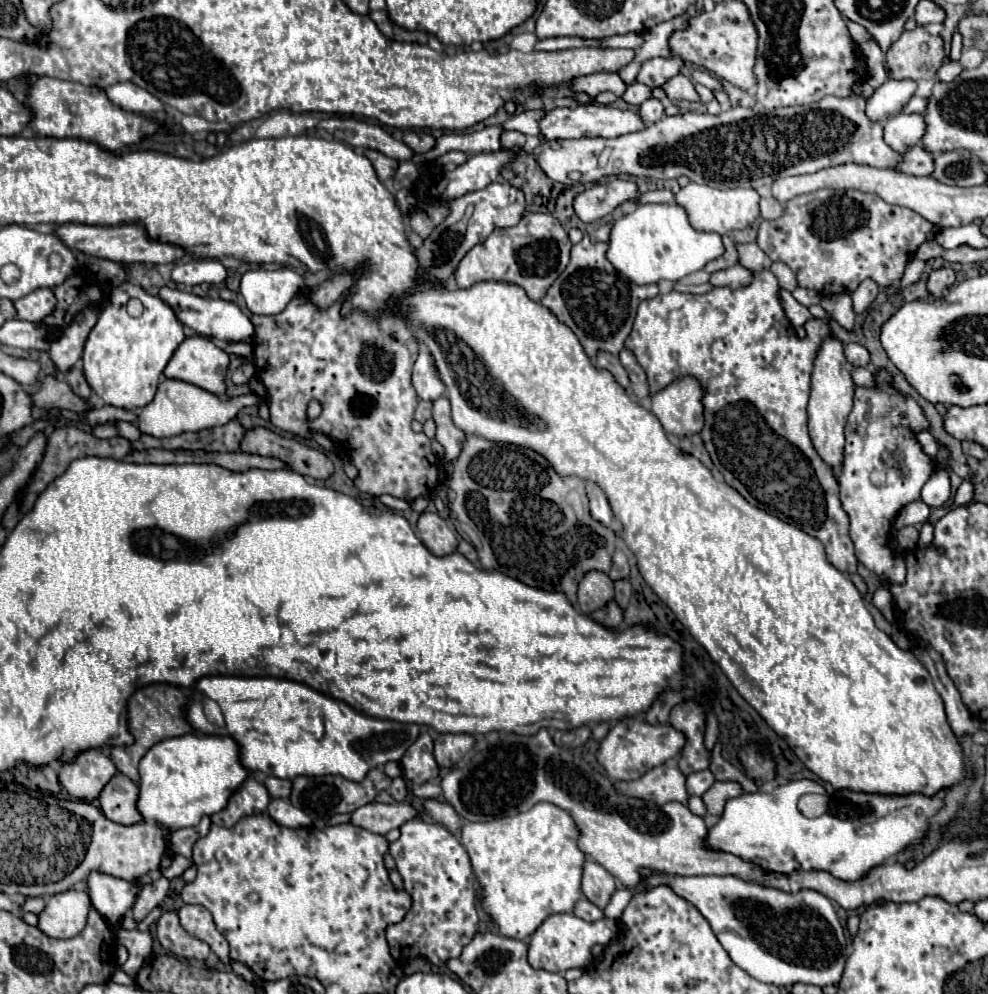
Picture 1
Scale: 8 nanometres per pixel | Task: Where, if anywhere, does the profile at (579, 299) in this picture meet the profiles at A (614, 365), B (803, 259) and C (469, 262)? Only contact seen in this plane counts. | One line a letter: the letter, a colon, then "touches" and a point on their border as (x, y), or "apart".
A: touches (605, 351)
B: apart
C: touches (559, 275)

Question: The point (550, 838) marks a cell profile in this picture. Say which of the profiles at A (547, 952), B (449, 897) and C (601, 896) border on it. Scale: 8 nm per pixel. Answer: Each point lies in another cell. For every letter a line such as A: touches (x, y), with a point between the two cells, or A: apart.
A: touches (545, 919)
B: touches (470, 860)
C: touches (581, 877)

